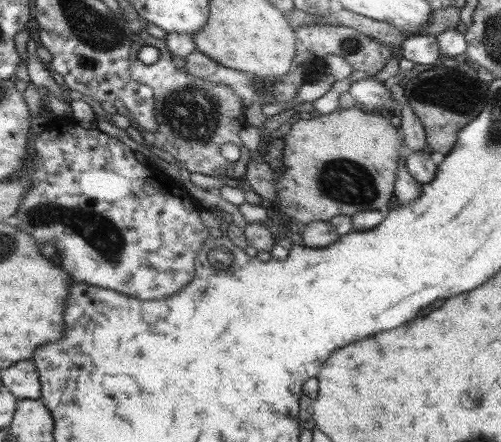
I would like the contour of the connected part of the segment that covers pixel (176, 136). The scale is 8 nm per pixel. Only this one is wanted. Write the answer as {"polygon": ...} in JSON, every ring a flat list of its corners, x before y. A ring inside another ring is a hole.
{"polygon":[[139,25,134,28,134,31,137,35,138,47,140,47,140,45,141,47,142,45,150,45,151,47,156,47,156,50,158,50,158,59,150,65,144,65,144,63,140,63,140,61,136,59,134,52,132,52,134,44,130,45,128,75,130,75,130,79,133,81,146,85,152,90,156,120,155,130,150,132,150,139,148,139,148,132,146,133,146,130,142,131,142,128,138,124,134,125,134,129,139,131,141,137,146,137,146,139,150,141,150,146,160,149,160,151,164,151,168,153,168,155,172,155,172,157,174,157,176,161,179,161,189,173,202,173,202,175,217,177,217,169,219,169,219,171,223,171,225,177,242,180,245,174,246,162,252,153,248,152,246,148,243,147,238,135,238,132,245,125,242,117,243,106,241,97,238,97,236,92,233,92,233,90,230,89,230,87,226,87,226,85,210,83,210,81,192,77,184,68,178,69,178,67,172,64,172,60,170,59,171,53,168,52,162,40,152,38,148,35,147,31],[225,143,234,144,238,148,240,152,238,160,234,162,228,161,220,155,220,147]]}

